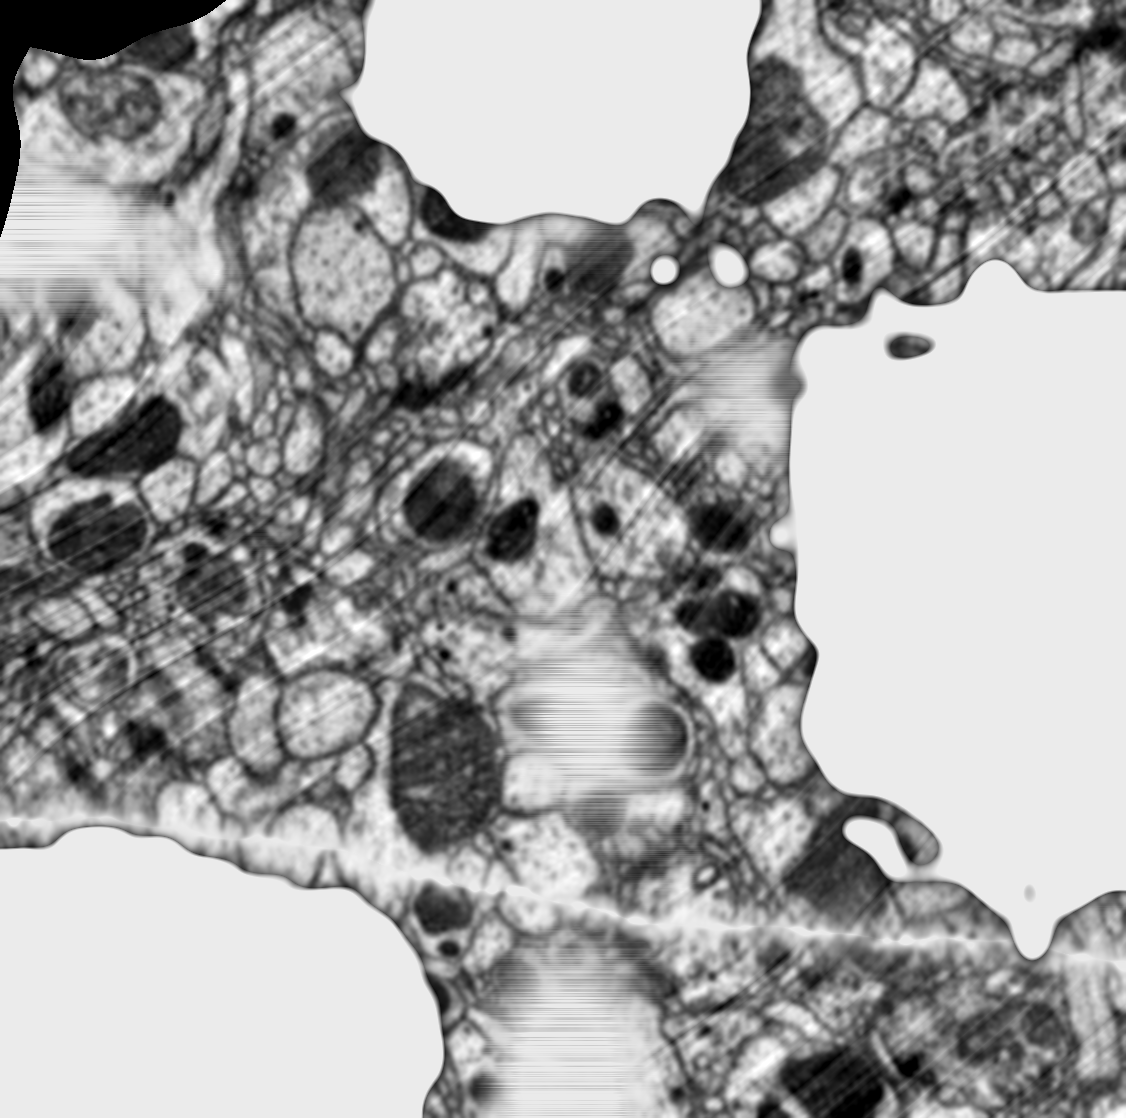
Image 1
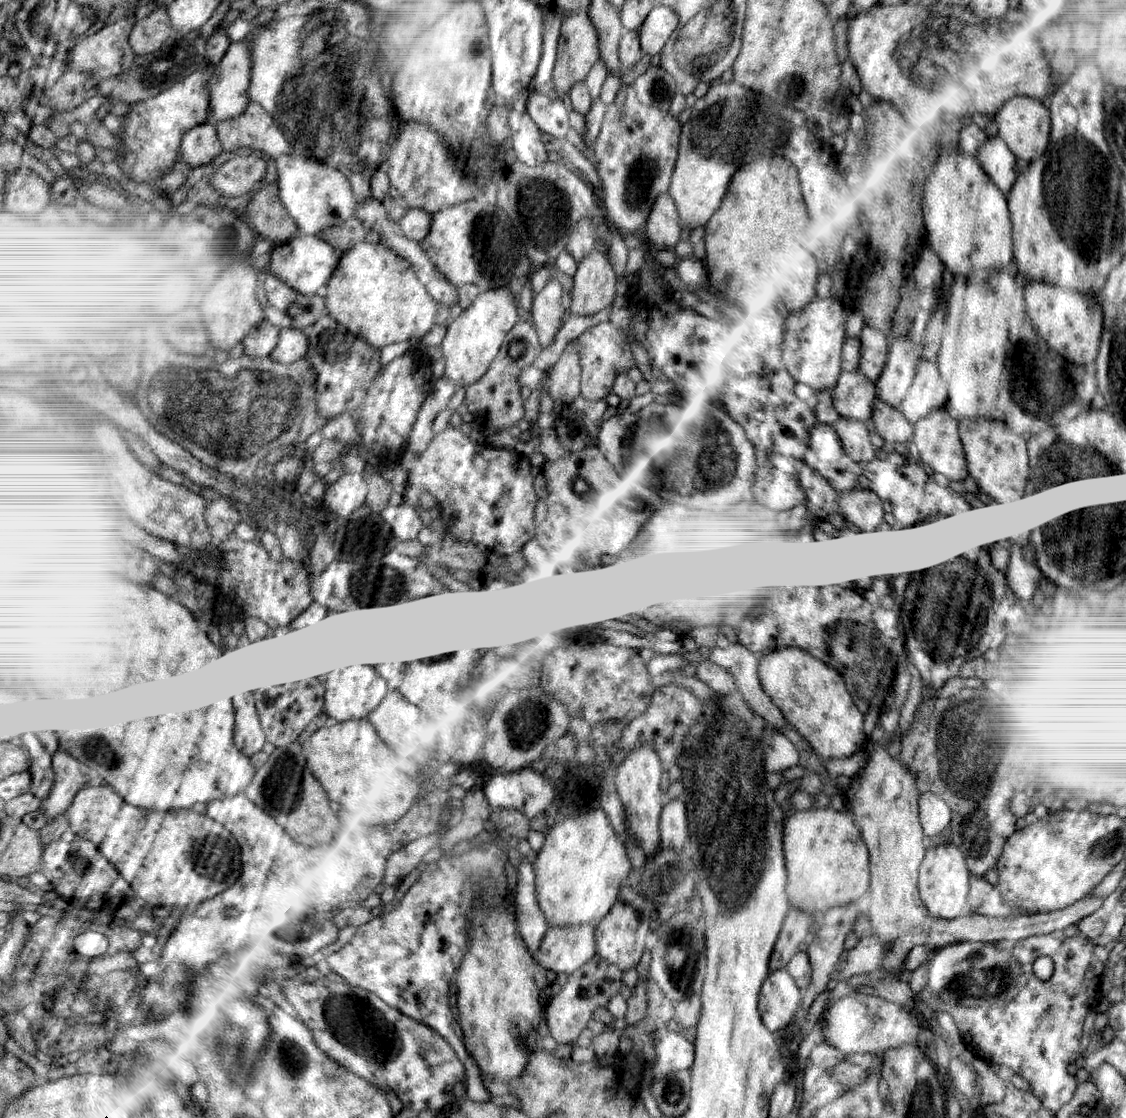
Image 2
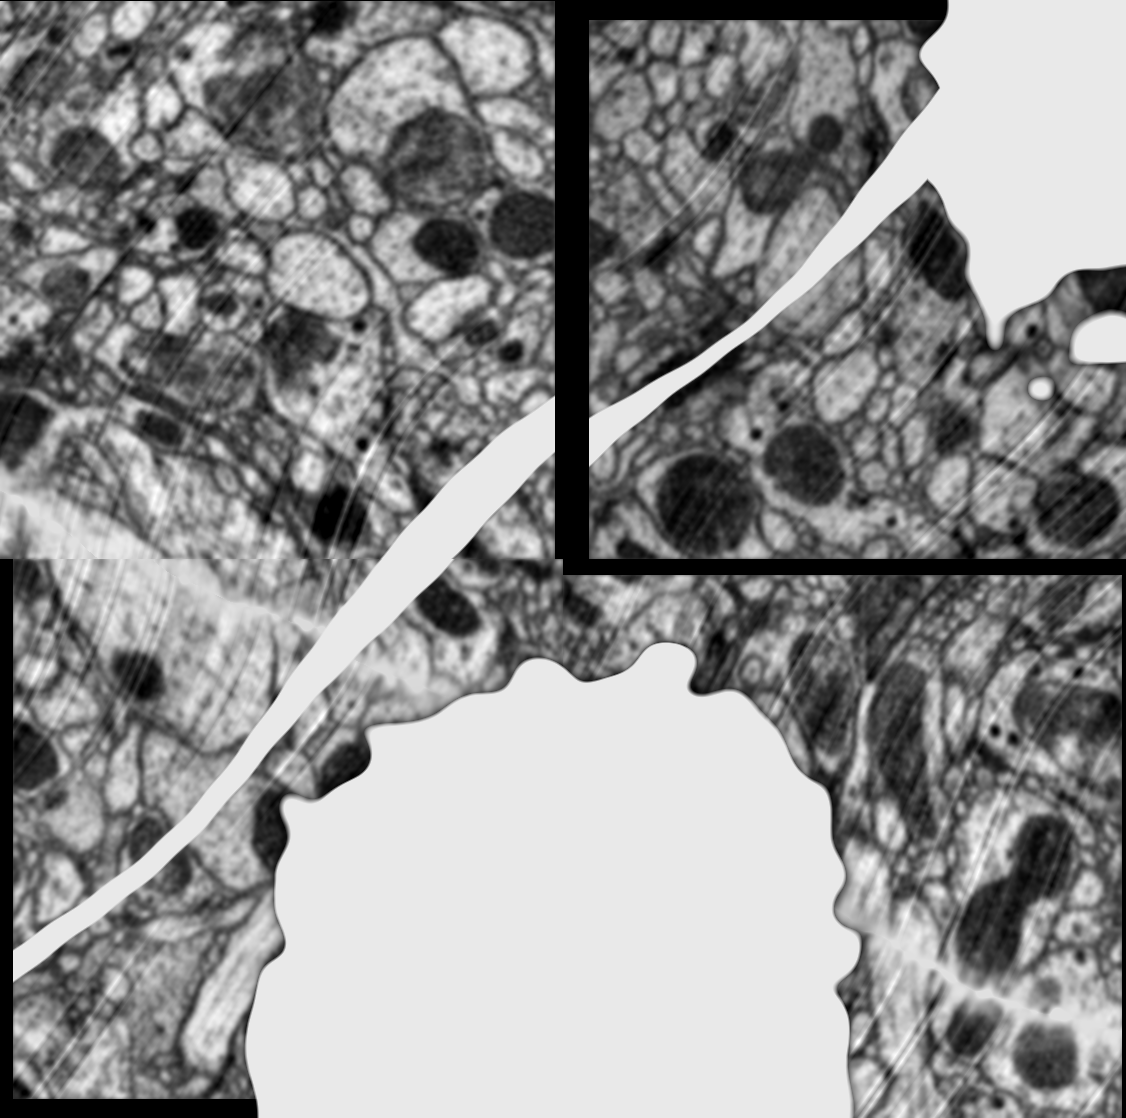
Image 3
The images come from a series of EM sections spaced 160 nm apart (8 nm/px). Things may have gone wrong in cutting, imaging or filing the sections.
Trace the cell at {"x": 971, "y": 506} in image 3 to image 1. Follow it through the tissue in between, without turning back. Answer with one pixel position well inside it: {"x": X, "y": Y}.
{"x": 168, "y": 486}

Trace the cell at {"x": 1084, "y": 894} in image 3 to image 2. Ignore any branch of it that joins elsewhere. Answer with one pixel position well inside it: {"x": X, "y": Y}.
{"x": 885, "y": 813}

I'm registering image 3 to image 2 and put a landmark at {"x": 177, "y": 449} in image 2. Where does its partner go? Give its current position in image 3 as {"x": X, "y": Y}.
{"x": 155, "y": 406}

